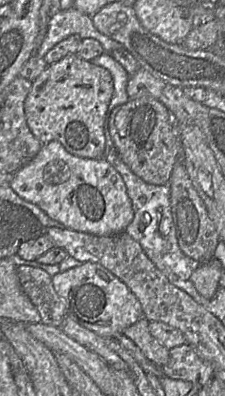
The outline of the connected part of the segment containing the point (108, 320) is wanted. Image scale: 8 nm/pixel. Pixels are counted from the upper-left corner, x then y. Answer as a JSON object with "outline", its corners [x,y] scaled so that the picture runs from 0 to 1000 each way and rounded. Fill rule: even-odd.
{"outline":[[[369,662],[236,694],[231,715],[293,768],[293,795],[444,848],[533,848],[556,828],[636,801],[627,768],[573,725],[444,667]]]}

